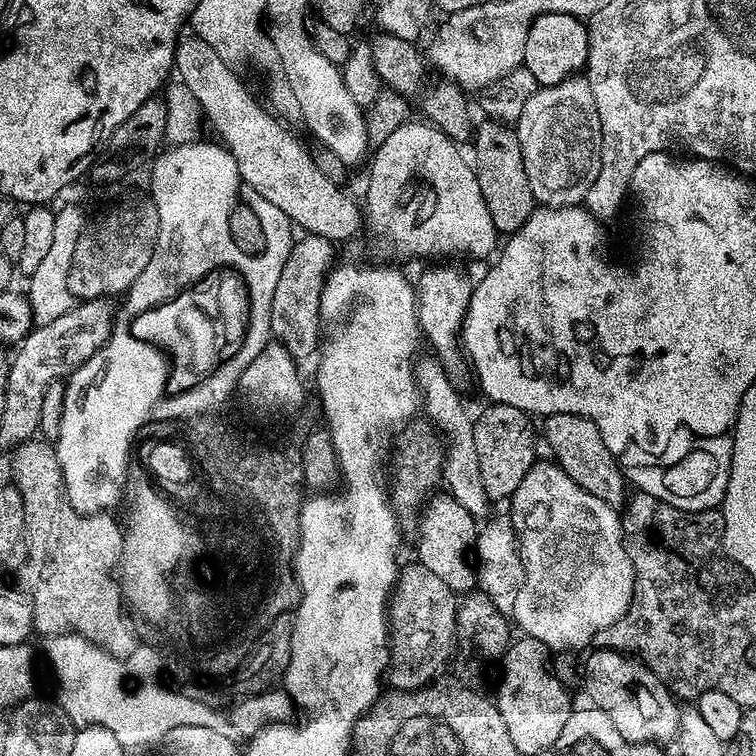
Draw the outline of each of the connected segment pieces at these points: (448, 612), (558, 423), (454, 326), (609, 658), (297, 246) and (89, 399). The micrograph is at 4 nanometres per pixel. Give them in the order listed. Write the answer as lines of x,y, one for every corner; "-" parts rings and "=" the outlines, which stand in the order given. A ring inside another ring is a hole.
412,562
409,568
401,567
396,577
396,587
393,588
388,601
388,627
390,629
390,659
386,669
386,680
397,692
413,692
433,683
441,675
444,663
458,648
456,639
456,606
458,600
435,574
422,567
419,562
=
554,414
543,417
542,424
542,437
549,443
555,463
559,464
569,478
578,482
578,486
582,486
590,494
594,494
594,498
602,498
613,506
625,503
625,473
606,442
602,442
602,434
590,418
578,414
=
428,268
420,276
420,281
415,281
416,289
416,317
420,323
420,330
425,341
432,343
435,355
449,373
455,374
460,367
465,367
466,360
462,355
462,329
464,315
470,306
470,298
474,287
473,281
467,280
456,268
=
592,648
587,653
588,657
582,660
582,683
588,691
591,707
602,710
614,722
618,734
629,740
631,744
655,744
668,746
676,739
678,722
680,721
680,709
677,697
650,671
639,659
631,655
615,652
612,648
=
301,235
290,250
290,256
282,267
282,274
279,275
278,286
275,287
274,302
271,303
270,311
272,335
275,343
286,346
288,353
300,362
304,362
307,356
315,357
322,340
320,303
324,282
334,267
332,248
333,241
322,236
=
112,332
108,341
67,377
64,386
64,410
67,414
62,418
60,436
54,441
54,447
64,475
64,494
76,512
107,513
104,504
115,509
121,503
116,496
125,499
126,473
130,468
128,451
132,448
136,431
151,416
162,394
165,395
169,367
165,353
155,344
147,344
133,336
124,336
124,332
-
112,423
120,424
116,432
112,429

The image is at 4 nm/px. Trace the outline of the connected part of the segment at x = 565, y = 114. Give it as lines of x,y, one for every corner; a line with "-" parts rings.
577,74
557,84
537,87
530,102
522,106
522,114
516,119
514,127
518,134
518,142
522,146
526,178
530,178
530,190
537,205
546,208
570,208
579,205
590,186
594,186
594,178
598,178
602,146
598,110
594,106
594,94
590,90
587,75

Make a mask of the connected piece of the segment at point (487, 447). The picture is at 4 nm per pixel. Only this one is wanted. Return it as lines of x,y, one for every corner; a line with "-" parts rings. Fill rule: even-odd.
505,404
487,405
488,409
479,417
475,417
474,446
480,455
480,469
482,470
482,486
486,486
489,501
507,501
522,486
522,478
537,463
536,441
538,432
532,429
533,417
523,412
518,406

